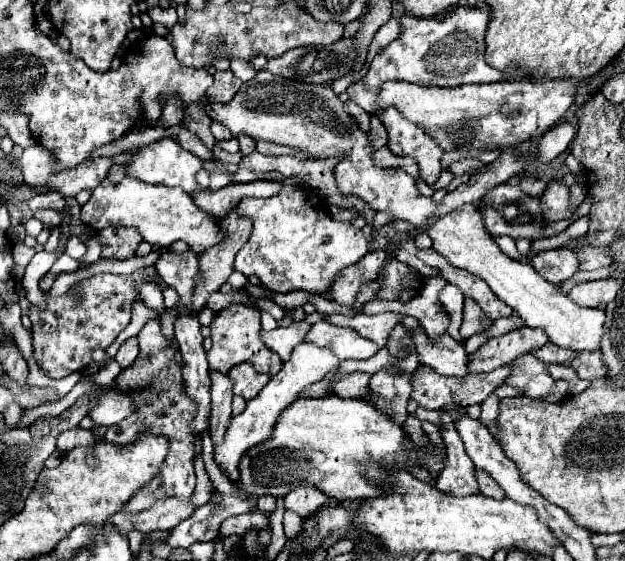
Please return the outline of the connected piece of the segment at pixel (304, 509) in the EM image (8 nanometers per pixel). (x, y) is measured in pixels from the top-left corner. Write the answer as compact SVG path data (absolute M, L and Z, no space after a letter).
M309 485L291 487L291 491L285 495L285 507L301 517L309 517L325 503L329 503L329 497L323 491L317 491L317 487Z

